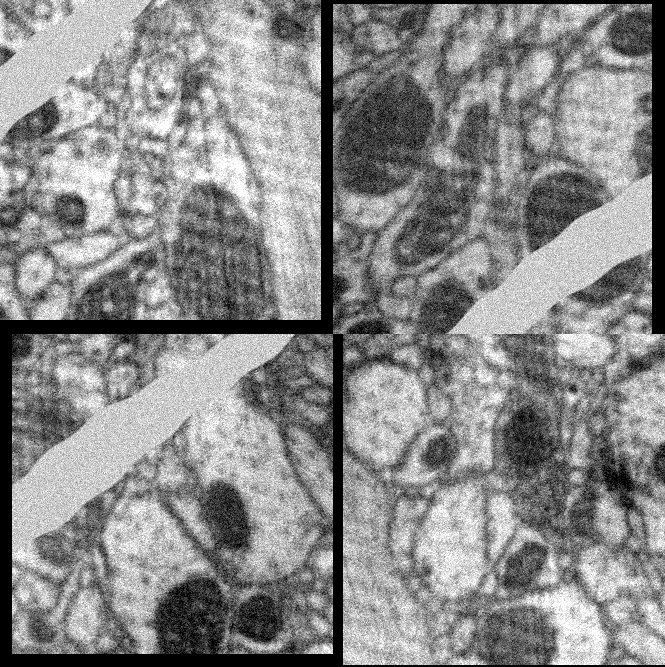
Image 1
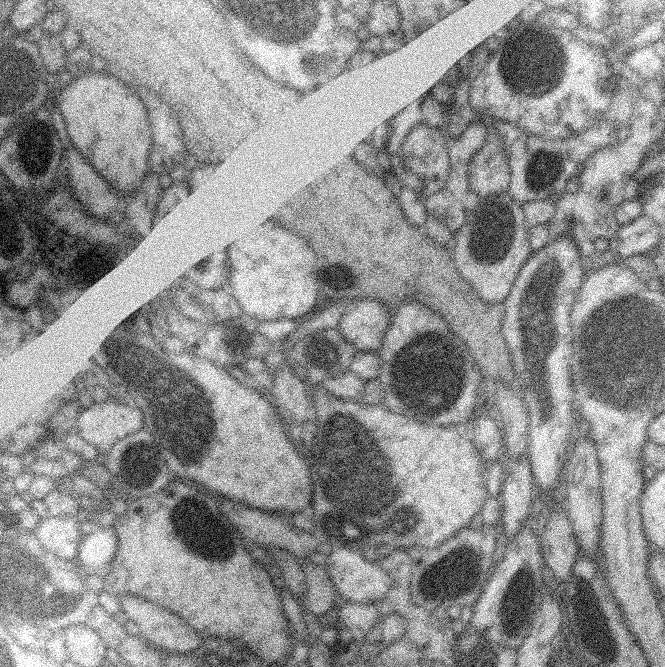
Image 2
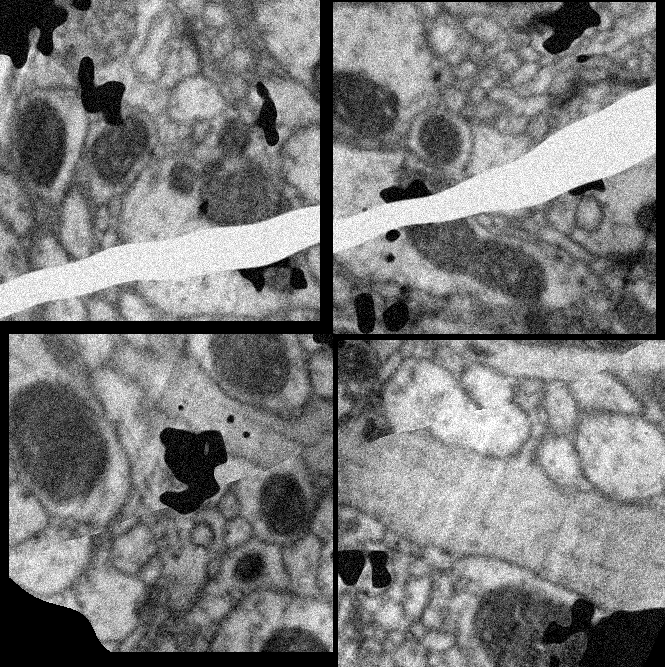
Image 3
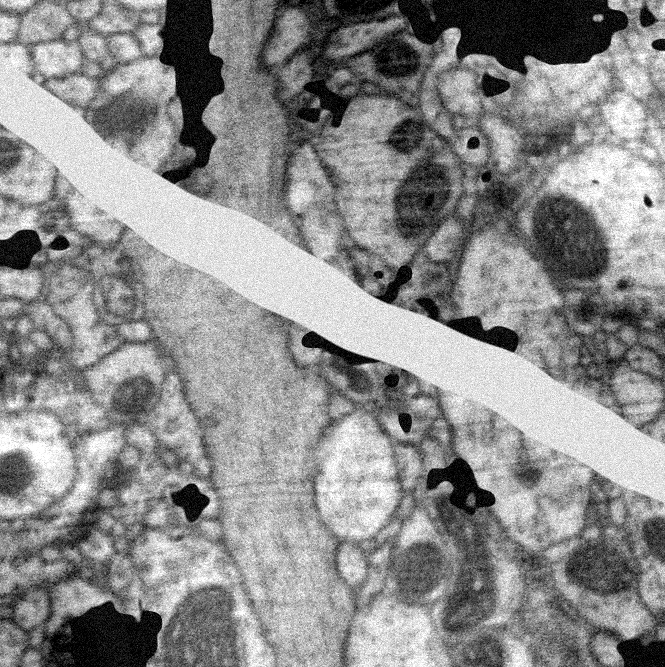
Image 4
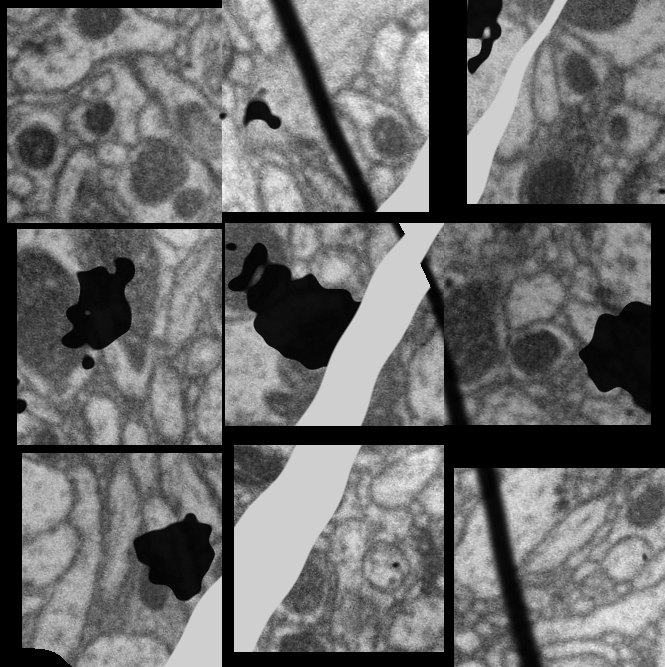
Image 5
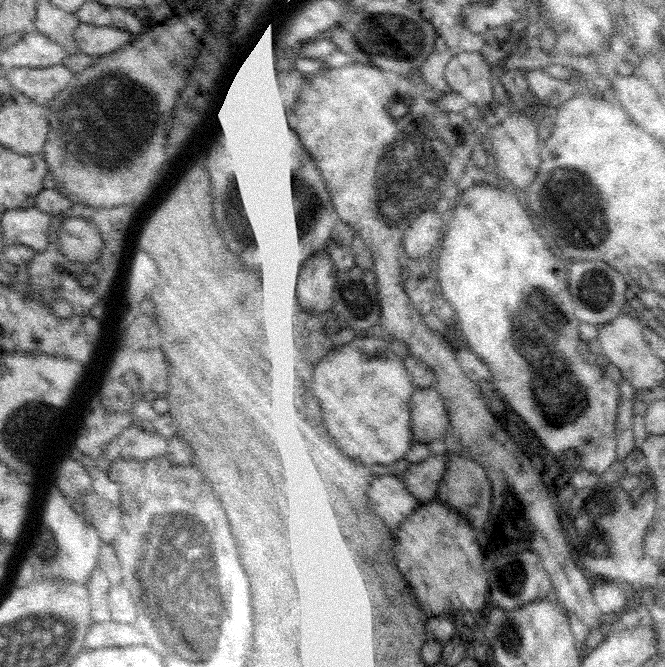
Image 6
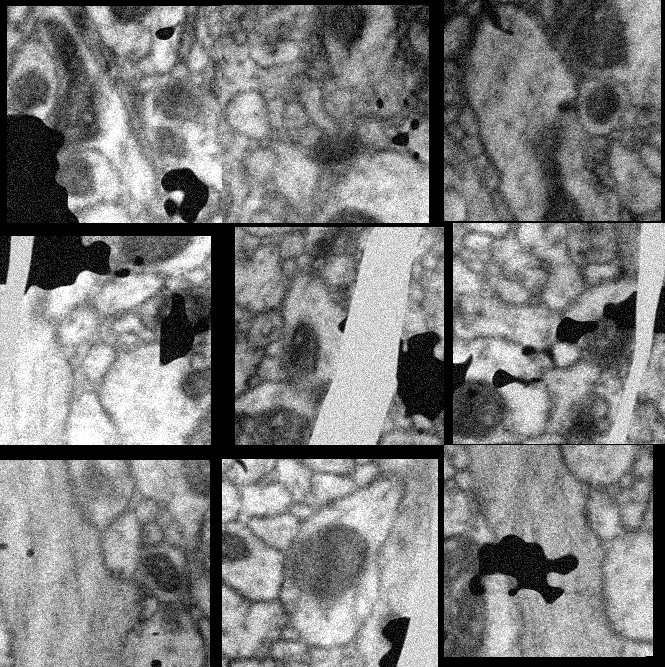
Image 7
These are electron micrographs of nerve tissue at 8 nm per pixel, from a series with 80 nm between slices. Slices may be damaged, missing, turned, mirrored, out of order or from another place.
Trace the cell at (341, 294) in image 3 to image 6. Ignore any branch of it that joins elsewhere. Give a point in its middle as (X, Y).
(422, 237)

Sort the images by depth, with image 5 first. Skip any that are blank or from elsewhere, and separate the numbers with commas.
5, 1, 2, 3, 6, 7, 4

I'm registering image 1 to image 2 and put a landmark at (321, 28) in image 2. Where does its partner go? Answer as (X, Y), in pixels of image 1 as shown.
(183, 188)

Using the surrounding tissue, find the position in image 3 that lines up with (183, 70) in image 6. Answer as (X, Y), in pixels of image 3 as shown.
(39, 344)

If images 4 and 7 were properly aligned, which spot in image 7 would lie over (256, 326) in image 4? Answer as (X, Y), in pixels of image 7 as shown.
(70, 518)

